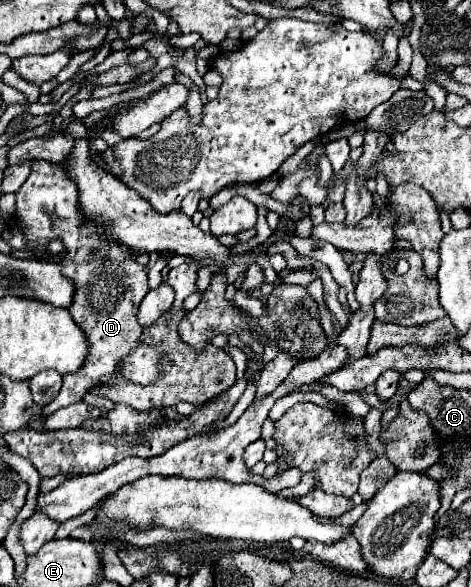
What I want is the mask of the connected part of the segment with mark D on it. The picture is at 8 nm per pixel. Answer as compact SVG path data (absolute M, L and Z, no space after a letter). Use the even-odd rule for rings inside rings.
M32 160L30 176L16 192L16 224L22 230L26 244L32 248L32 258L36 260L48 260L52 256L48 252L48 244L52 240L60 240L64 244L60 268L76 288L74 302L68 310L88 340L88 354L82 368L62 376L60 394L54 402L44 406L44 416L56 412L60 406L80 402L92 386L110 382L118 368L124 378L138 384L150 384L158 376L158 354L154 354L154 348L146 344L138 346L144 330L138 326L136 314L148 292L146 268L134 260L134 250L126 248L126 244L90 222L78 206L78 188L74 180L66 176L64 168L46 160Z

